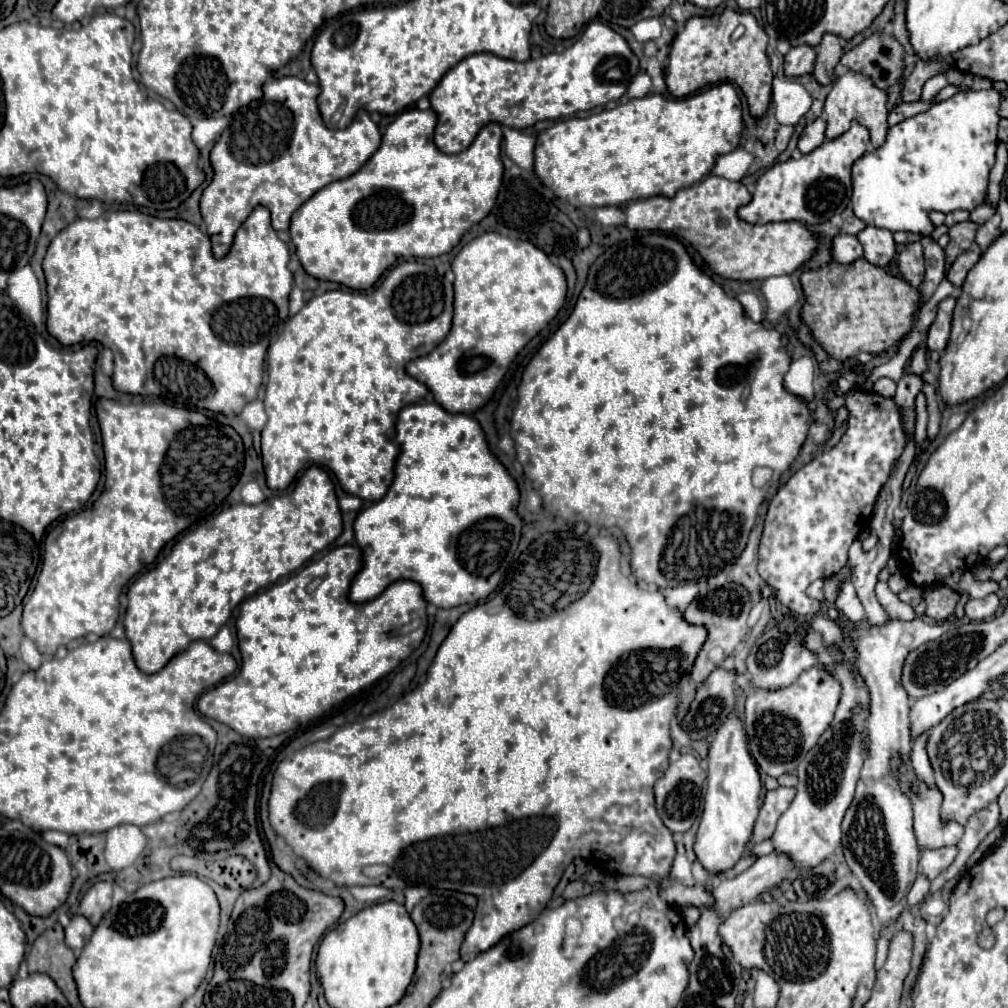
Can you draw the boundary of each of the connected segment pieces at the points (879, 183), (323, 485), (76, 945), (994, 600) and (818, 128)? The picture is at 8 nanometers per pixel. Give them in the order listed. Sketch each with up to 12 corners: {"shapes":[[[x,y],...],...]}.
{"shapes":[[[965,91],[853,163],[853,213],[931,235],[987,199],[1001,95]],[[317,465],[228,505],[127,589],[137,667],[213,639],[343,527]],[[73,915],[65,927],[65,943],[81,951],[93,933],[83,915]],[[999,597],[971,599],[965,615],[971,621],[985,621],[999,609]],[[825,121],[809,123],[797,143],[811,153],[825,141]]]}

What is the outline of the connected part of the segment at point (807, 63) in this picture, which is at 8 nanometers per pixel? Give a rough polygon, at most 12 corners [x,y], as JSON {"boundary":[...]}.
{"boundary":[[799,45],[785,55],[787,77],[811,73],[815,49]]}

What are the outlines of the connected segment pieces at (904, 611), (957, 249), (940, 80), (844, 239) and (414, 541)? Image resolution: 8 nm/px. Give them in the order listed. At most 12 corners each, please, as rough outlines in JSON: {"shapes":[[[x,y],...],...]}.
{"shapes":[[[877,581],[875,595],[881,607],[893,619],[915,619],[909,607],[887,587]],[[957,223],[949,229],[945,247],[947,263],[963,251],[979,251],[975,243],[977,225]],[[945,75],[923,85],[921,101],[931,101],[945,85]],[[839,233],[831,239],[831,257],[853,263],[863,255],[857,237]],[[403,407],[349,599],[485,599],[523,523],[471,415]]]}

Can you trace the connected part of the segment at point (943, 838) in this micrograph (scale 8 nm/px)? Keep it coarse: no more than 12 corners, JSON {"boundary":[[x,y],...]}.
{"boundary":[[909,757],[897,767],[913,807],[919,847],[957,845],[963,825],[941,817],[943,795],[927,787]]}

